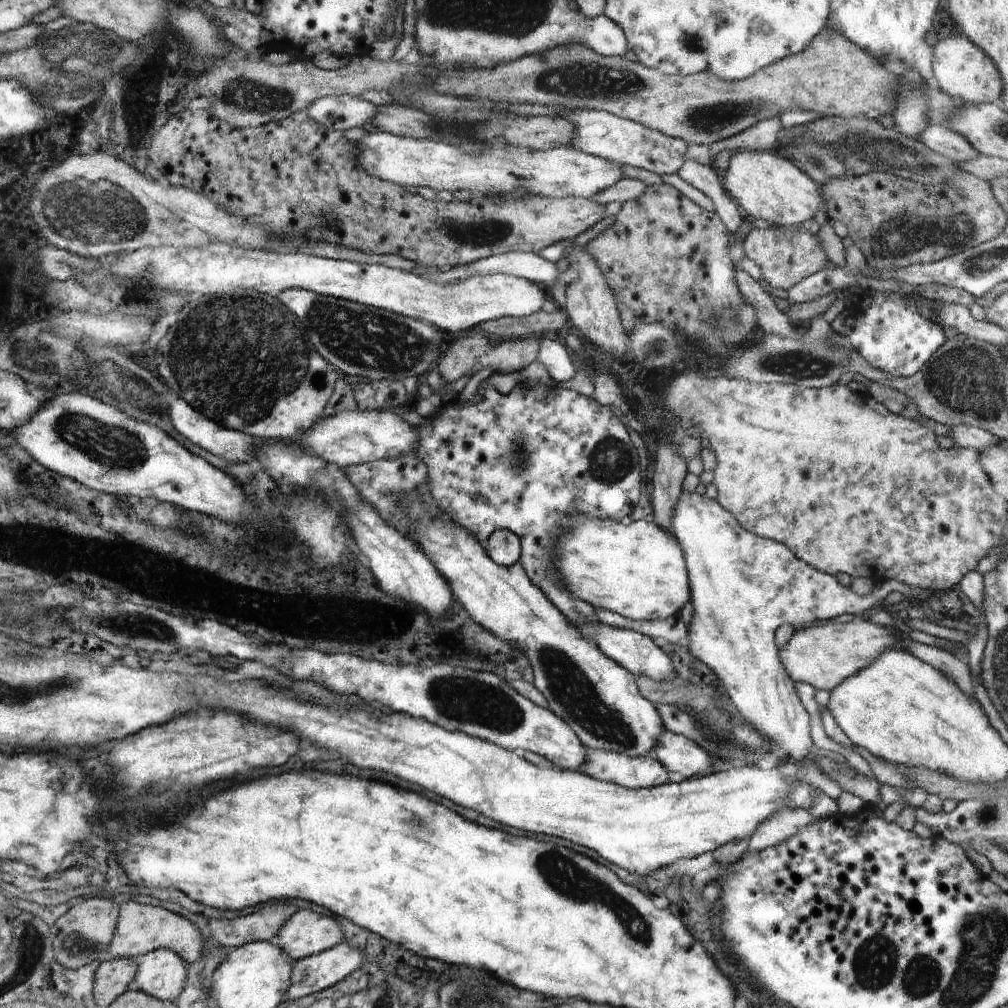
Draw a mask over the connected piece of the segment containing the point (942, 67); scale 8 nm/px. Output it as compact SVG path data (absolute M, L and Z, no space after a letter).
M948 36L939 40L933 50L932 68L939 88L964 103L1002 105L1003 82L993 60L964 36Z

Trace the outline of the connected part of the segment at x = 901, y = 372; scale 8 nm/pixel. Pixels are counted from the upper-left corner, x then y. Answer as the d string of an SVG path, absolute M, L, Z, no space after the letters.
M897 292L873 294L872 304L862 308L856 327L846 336L870 366L892 376L911 377L916 374L947 341L943 328L920 315L916 309L917 303L907 304L906 298L908 296Z

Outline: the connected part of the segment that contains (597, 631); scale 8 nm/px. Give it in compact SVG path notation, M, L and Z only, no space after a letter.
M600 622L594 625L585 623L576 626L585 637L592 639L610 658L620 663L626 670L632 671L634 676L646 675L656 680L668 677L674 678L672 659L650 637L631 630L611 627Z

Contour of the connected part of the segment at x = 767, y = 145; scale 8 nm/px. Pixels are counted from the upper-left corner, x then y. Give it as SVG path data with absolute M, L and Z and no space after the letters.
M768 118L761 120L758 124L750 126L742 133L730 138L724 138L724 140L718 140L714 144L710 144L710 155L715 156L723 149L729 149L736 151L742 150L775 150L776 142L779 138L779 134L783 129L780 118Z

